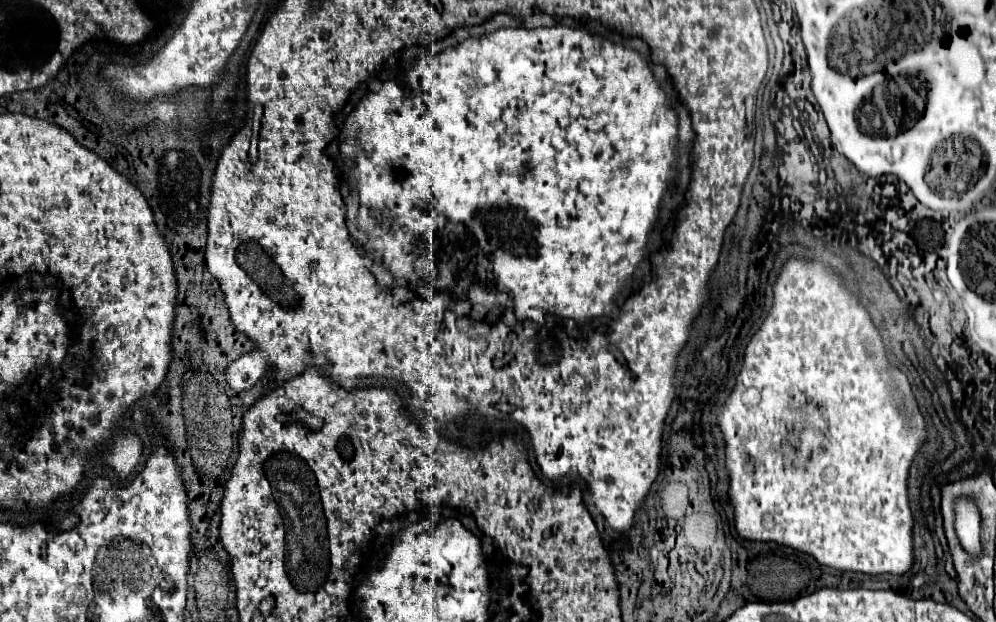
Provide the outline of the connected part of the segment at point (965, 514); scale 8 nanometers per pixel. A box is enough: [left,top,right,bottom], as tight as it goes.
[956,499,980,555]

